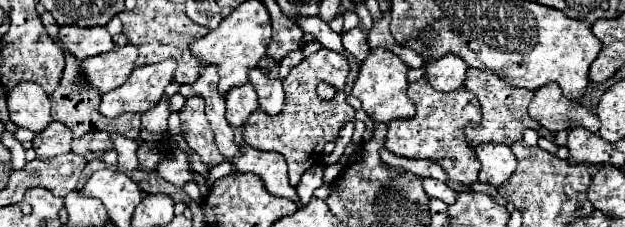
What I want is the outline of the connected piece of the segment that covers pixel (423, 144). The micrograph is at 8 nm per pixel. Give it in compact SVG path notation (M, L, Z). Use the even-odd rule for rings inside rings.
M419 79L417 83L409 85L409 99L413 101L417 113L405 121L391 121L389 131L385 137L385 147L397 155L411 157L411 159L437 159L439 165L449 175L447 185L451 189L469 187L477 181L479 161L475 151L465 141L463 129L467 123L477 123L481 119L481 109L477 97L467 89L455 89L451 93L435 91L427 79Z

